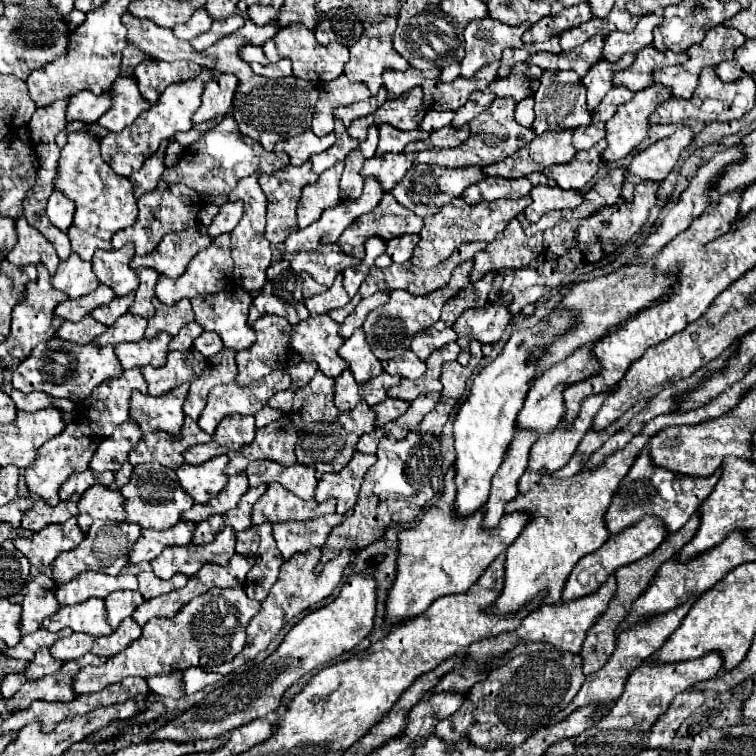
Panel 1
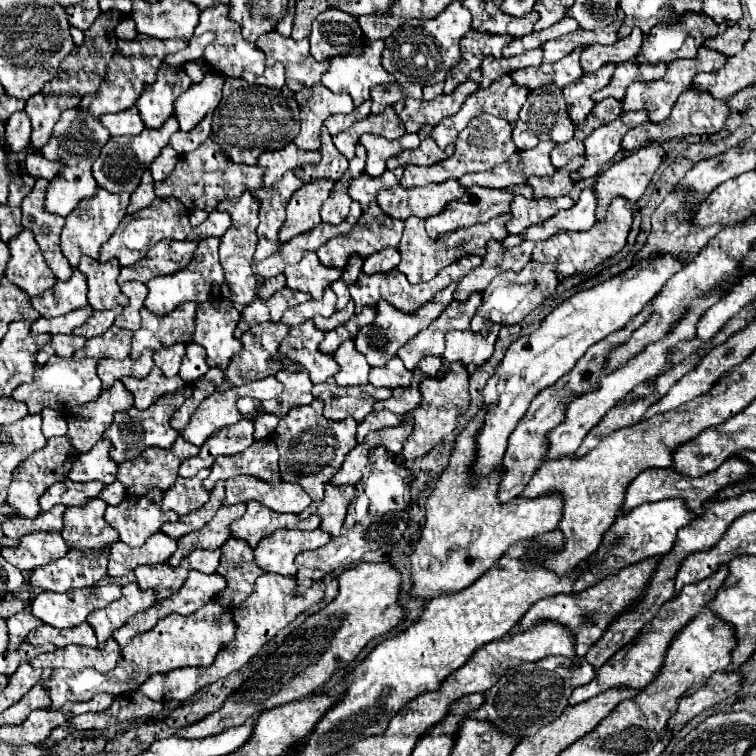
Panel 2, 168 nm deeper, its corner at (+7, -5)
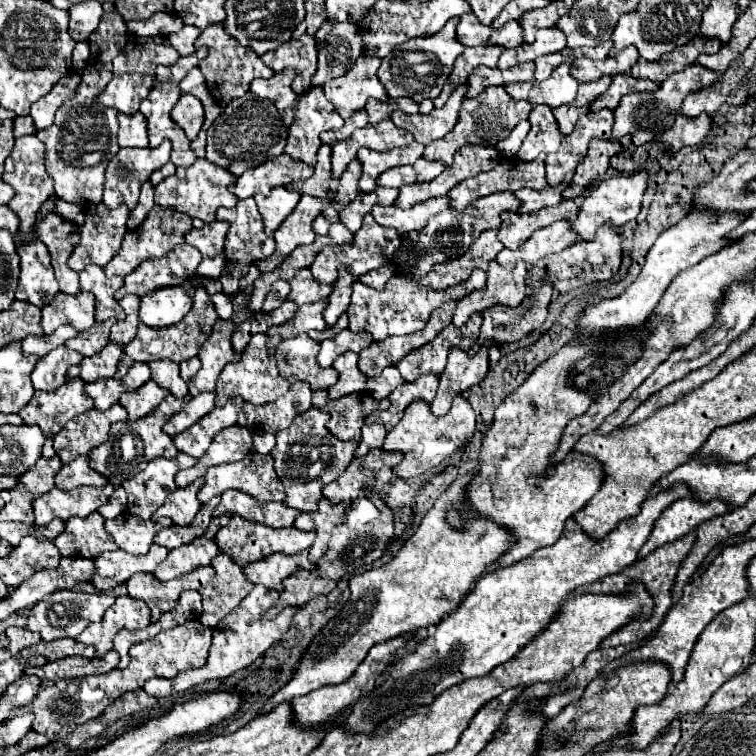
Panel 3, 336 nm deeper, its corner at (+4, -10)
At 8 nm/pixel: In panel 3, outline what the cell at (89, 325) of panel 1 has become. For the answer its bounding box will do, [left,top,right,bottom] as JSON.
[31,347,83,391]

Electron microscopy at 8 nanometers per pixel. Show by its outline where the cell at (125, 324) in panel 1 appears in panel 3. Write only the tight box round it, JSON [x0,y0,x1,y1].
[79,341,123,383]

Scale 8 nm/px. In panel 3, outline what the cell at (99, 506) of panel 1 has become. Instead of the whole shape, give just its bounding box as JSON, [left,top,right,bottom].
[53,513,117,559]

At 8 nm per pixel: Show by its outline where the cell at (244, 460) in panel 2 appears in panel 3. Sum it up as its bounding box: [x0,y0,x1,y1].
[199,453,285,503]

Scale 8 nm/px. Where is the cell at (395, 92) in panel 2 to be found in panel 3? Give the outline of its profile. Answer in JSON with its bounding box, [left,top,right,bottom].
[365,99,393,125]

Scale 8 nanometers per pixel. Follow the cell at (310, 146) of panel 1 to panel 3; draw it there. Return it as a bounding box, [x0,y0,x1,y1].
[231,155,313,199]

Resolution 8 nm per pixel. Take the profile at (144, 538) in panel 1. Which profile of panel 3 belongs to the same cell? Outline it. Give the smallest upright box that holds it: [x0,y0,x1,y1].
[91,545,167,591]

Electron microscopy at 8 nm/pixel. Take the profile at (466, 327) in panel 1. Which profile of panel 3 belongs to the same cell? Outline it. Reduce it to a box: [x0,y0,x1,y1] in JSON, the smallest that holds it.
[431,345,491,417]

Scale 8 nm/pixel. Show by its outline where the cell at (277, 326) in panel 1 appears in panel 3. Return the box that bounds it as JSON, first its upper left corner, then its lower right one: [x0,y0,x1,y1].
[215,333,289,406]

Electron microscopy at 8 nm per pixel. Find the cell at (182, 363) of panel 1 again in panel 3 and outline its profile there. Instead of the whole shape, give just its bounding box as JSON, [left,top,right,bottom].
[119,381,167,421]

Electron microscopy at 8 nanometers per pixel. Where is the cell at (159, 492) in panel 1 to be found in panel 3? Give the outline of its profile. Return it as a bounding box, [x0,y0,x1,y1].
[105,513,163,555]

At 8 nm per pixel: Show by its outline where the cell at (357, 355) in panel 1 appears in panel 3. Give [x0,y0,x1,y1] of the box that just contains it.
[329,353,367,399]

